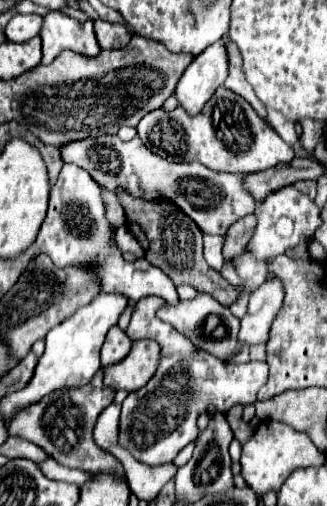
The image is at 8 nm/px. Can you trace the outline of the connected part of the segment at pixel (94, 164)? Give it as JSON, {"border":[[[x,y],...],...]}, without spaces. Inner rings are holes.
{"border":[[[97,136],[83,138],[63,144],[61,160],[67,164],[75,164],[91,174],[91,178],[107,188],[109,192],[125,190],[133,198],[143,200],[167,200],[173,202],[185,216],[189,216],[203,234],[221,234],[225,236],[229,226],[239,218],[255,212],[255,200],[241,188],[241,176],[233,174],[217,174],[205,168],[199,162],[167,162],[165,158],[149,152],[139,136],[129,142],[121,142],[119,136]]]}

